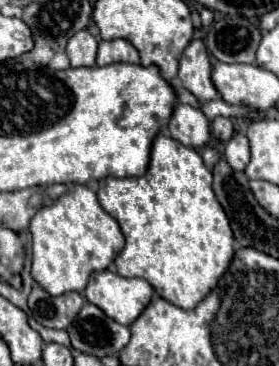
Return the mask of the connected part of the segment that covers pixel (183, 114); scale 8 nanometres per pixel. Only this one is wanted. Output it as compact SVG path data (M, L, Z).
M177 104L169 122L169 134L187 148L201 148L209 142L211 128L201 110L191 108L189 104Z

